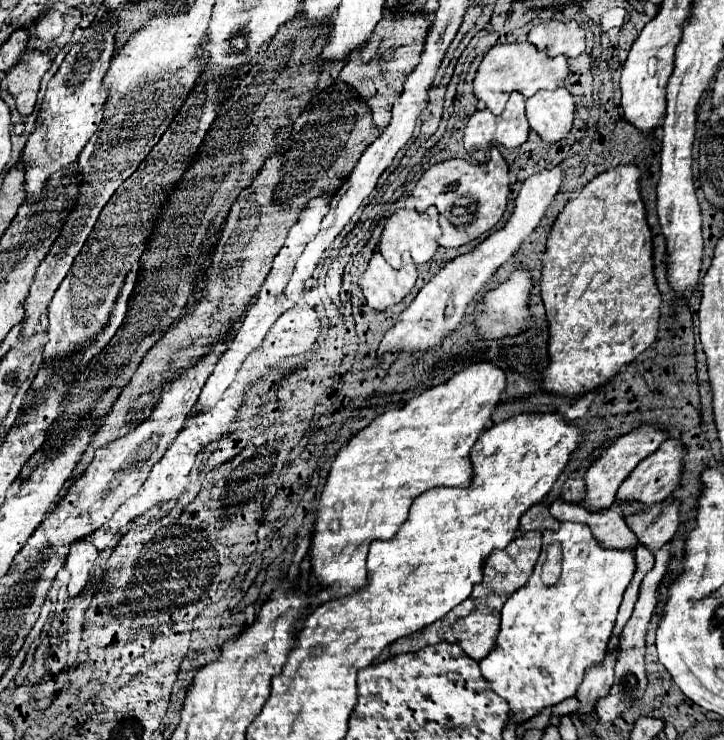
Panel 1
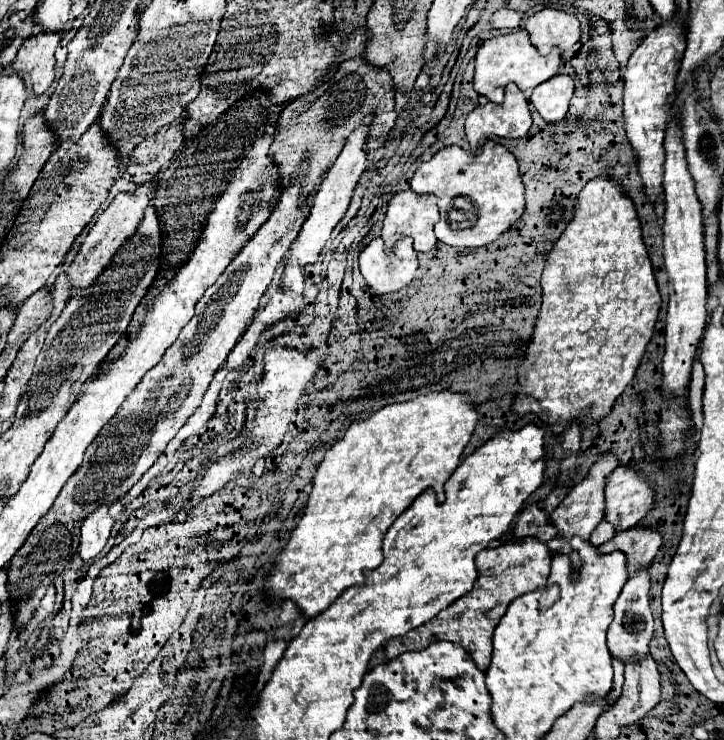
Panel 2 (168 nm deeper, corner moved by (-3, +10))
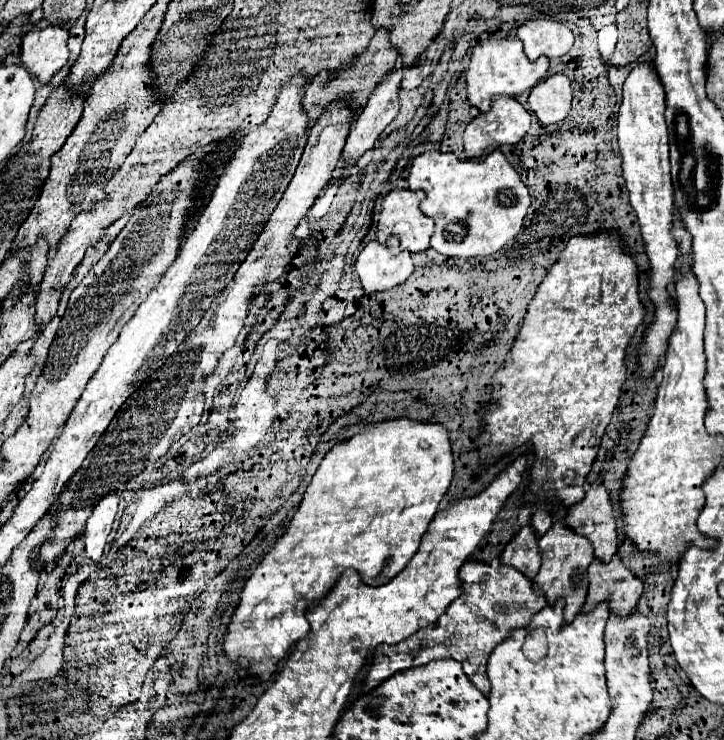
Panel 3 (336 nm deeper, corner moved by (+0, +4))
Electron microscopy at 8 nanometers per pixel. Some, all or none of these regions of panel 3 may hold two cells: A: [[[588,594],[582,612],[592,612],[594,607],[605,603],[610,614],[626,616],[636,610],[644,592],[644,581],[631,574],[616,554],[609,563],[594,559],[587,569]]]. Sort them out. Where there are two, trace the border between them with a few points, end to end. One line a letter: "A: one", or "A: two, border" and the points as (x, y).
A: one

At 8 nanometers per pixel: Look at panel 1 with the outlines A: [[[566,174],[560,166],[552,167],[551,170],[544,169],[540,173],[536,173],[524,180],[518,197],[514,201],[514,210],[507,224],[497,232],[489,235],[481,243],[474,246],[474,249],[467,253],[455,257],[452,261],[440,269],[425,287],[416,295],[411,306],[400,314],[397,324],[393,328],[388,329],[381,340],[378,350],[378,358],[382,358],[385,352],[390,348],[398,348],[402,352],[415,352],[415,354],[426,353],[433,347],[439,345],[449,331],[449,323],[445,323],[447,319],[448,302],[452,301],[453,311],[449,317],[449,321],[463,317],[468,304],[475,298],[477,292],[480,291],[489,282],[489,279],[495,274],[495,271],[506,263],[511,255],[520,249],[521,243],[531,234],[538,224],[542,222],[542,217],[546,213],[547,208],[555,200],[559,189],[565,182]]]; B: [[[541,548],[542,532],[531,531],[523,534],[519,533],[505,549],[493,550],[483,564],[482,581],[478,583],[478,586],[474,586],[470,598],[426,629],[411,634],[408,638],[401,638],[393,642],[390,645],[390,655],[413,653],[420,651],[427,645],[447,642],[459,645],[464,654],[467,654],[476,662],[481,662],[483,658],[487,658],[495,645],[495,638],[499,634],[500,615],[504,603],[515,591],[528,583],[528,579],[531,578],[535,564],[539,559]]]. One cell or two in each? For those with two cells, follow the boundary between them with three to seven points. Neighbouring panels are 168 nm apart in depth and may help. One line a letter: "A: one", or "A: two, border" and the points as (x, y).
A: one
B: one

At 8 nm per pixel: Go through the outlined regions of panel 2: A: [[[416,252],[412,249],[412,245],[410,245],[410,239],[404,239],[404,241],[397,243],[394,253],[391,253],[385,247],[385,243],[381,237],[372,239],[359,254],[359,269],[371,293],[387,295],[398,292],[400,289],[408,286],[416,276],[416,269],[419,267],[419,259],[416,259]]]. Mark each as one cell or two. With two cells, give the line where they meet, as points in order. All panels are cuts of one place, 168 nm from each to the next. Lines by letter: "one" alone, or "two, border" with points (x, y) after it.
A: one

